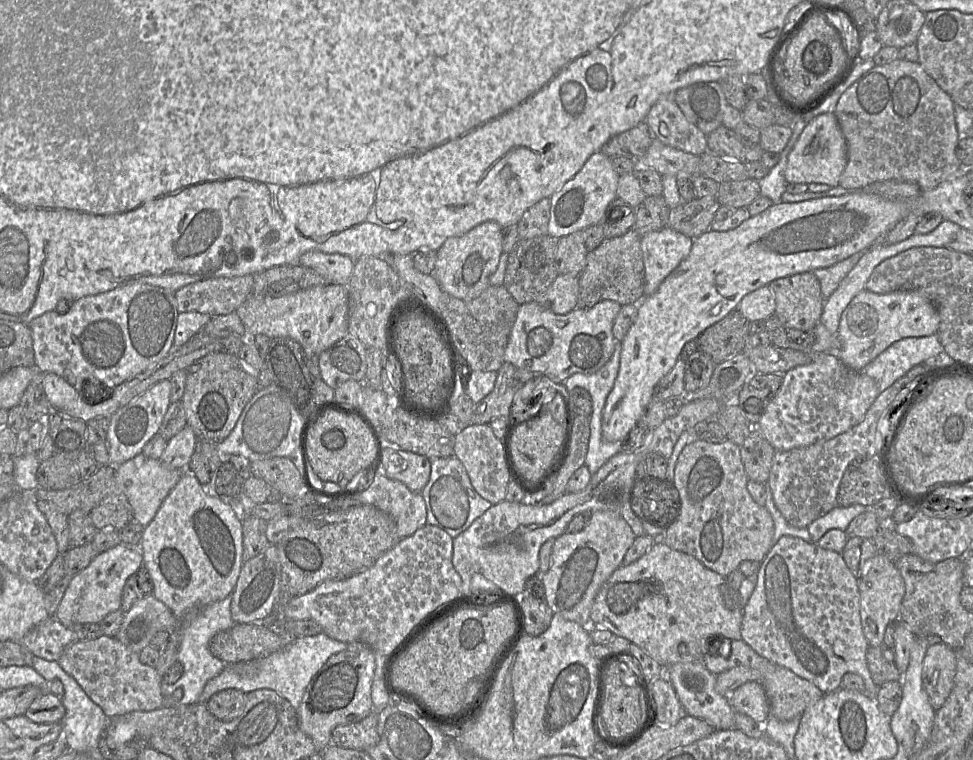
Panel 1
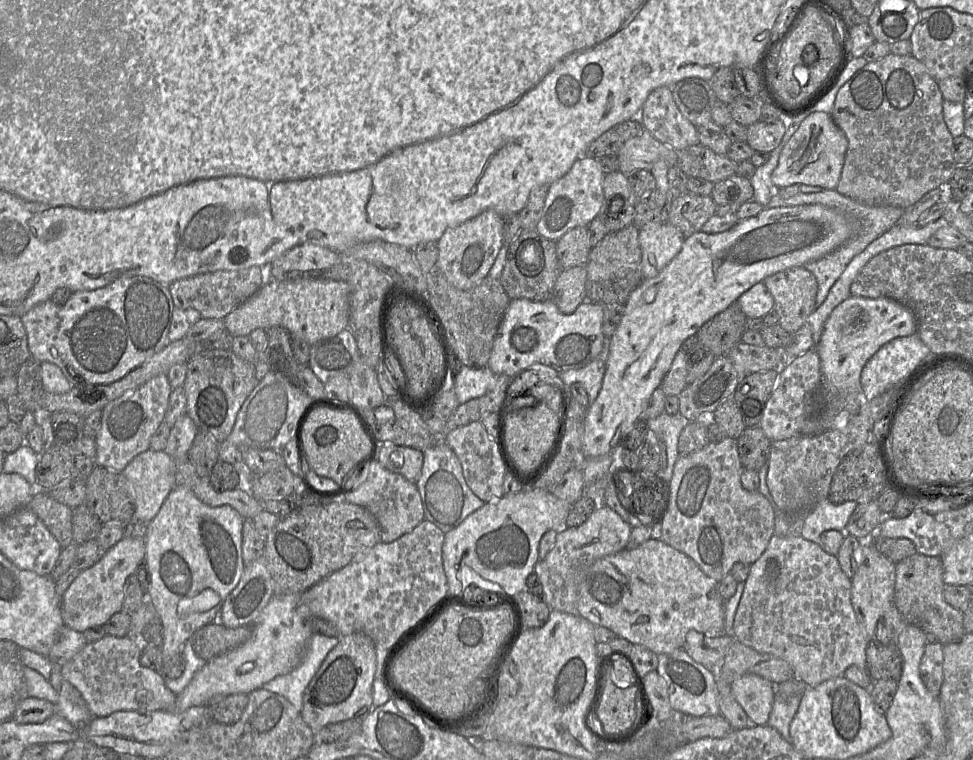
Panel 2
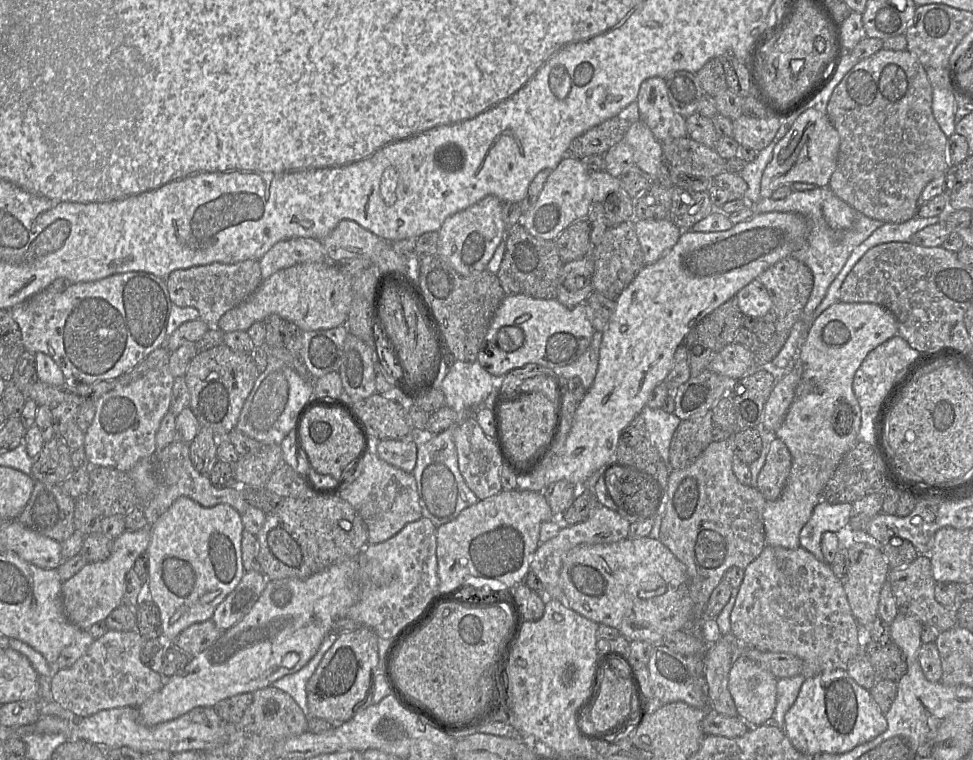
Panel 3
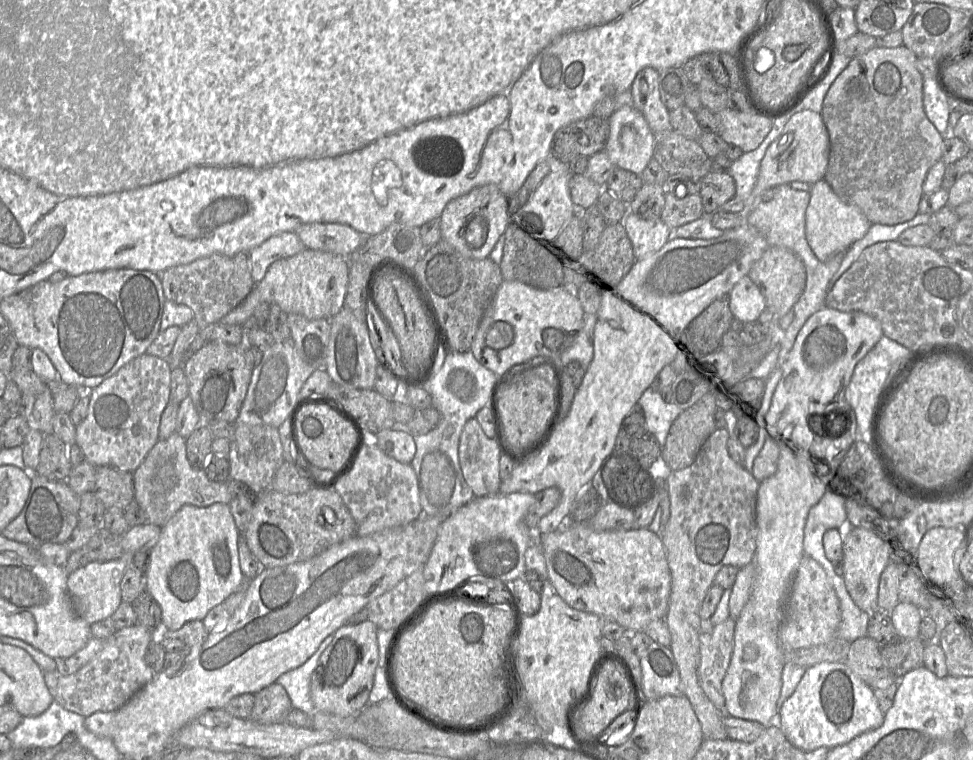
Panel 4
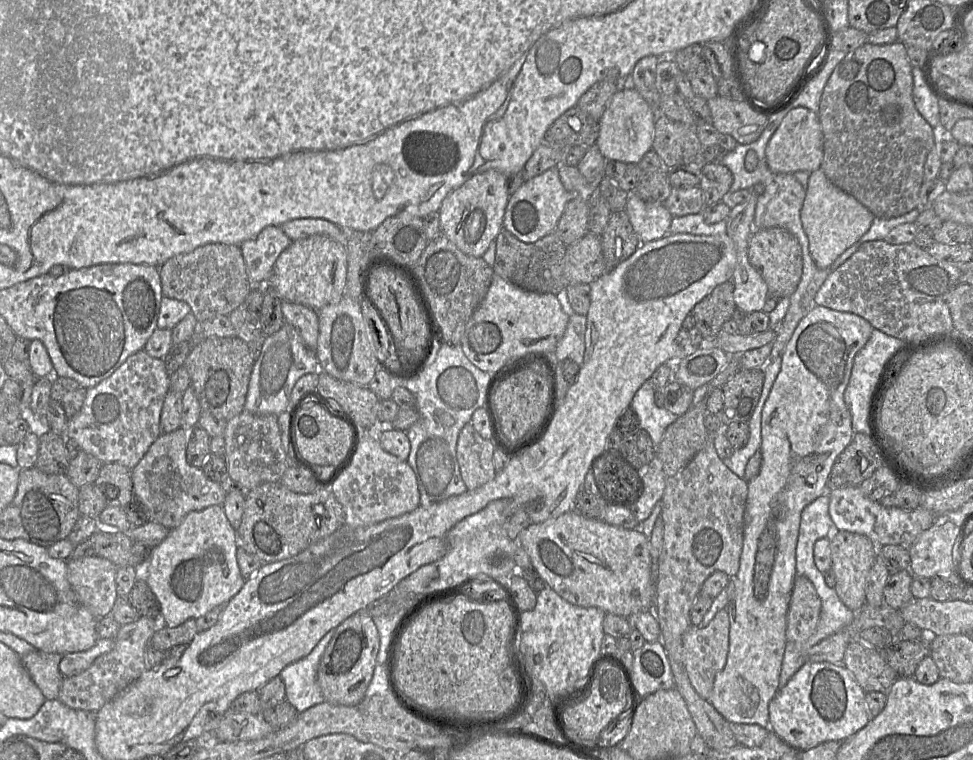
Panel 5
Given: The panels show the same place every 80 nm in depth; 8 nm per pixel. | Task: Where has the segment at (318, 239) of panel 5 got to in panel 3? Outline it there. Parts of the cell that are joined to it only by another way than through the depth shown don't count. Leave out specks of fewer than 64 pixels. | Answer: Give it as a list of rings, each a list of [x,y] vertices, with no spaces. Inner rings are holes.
[[[328,261],[301,263],[275,272],[241,304],[226,312],[218,321],[224,333],[246,331],[255,322],[276,314],[302,331],[328,330],[343,326],[352,303],[352,279]]]

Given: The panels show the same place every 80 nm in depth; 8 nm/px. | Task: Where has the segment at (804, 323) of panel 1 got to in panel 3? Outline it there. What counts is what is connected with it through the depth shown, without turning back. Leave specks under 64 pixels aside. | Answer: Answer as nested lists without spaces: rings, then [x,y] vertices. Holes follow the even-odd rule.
[[[788,256],[766,269],[758,276],[757,280],[766,288],[777,311],[774,336],[769,342],[759,344],[758,348],[751,349],[755,366],[761,369],[777,356],[789,337],[794,324],[802,318],[803,310],[813,289],[813,274],[801,261],[793,256]]]

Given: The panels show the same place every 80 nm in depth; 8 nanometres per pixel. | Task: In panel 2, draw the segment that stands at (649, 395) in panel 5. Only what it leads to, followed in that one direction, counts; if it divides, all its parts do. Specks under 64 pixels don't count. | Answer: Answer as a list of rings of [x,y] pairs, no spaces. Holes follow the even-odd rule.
[[[663,413],[646,422],[648,429],[659,440],[661,440],[666,447],[668,463],[662,477],[663,480],[666,480],[666,483],[670,483],[673,476],[675,463],[680,457],[678,452],[679,436],[689,422],[690,421],[679,413],[676,415],[668,415]]]

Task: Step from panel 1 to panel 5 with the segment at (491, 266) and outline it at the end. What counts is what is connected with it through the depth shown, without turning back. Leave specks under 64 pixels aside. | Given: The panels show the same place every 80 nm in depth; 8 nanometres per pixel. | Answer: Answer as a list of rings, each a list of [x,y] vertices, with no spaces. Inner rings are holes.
[[[487,170],[468,179],[443,200],[440,231],[463,253],[482,257],[503,228],[504,214],[509,200],[509,178],[497,170]]]

